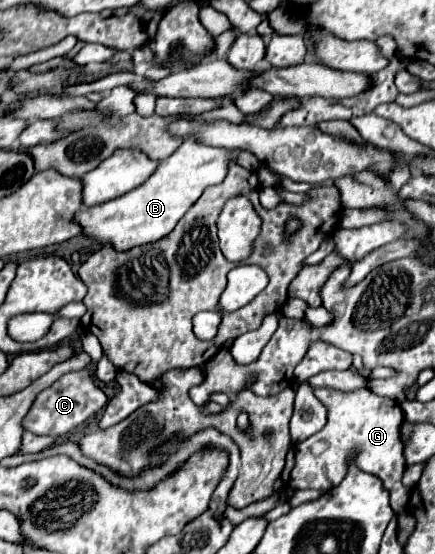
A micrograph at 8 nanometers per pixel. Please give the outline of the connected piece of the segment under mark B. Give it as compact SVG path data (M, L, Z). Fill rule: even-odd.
M190 137L170 157L160 161L158 169L146 183L130 191L128 195L106 201L98 207L78 211L76 223L84 227L84 233L88 237L94 237L98 243L110 241L114 247L118 247L118 251L158 241L174 229L180 217L200 199L206 187L224 181L230 163L234 163L236 159L236 151L210 147Z

